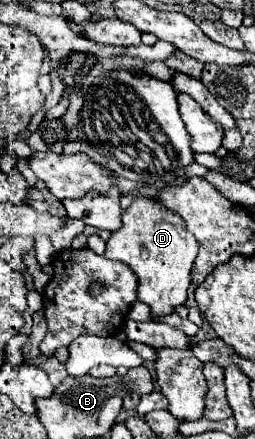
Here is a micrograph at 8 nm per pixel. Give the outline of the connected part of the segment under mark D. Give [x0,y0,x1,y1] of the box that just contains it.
[103,196,197,318]

